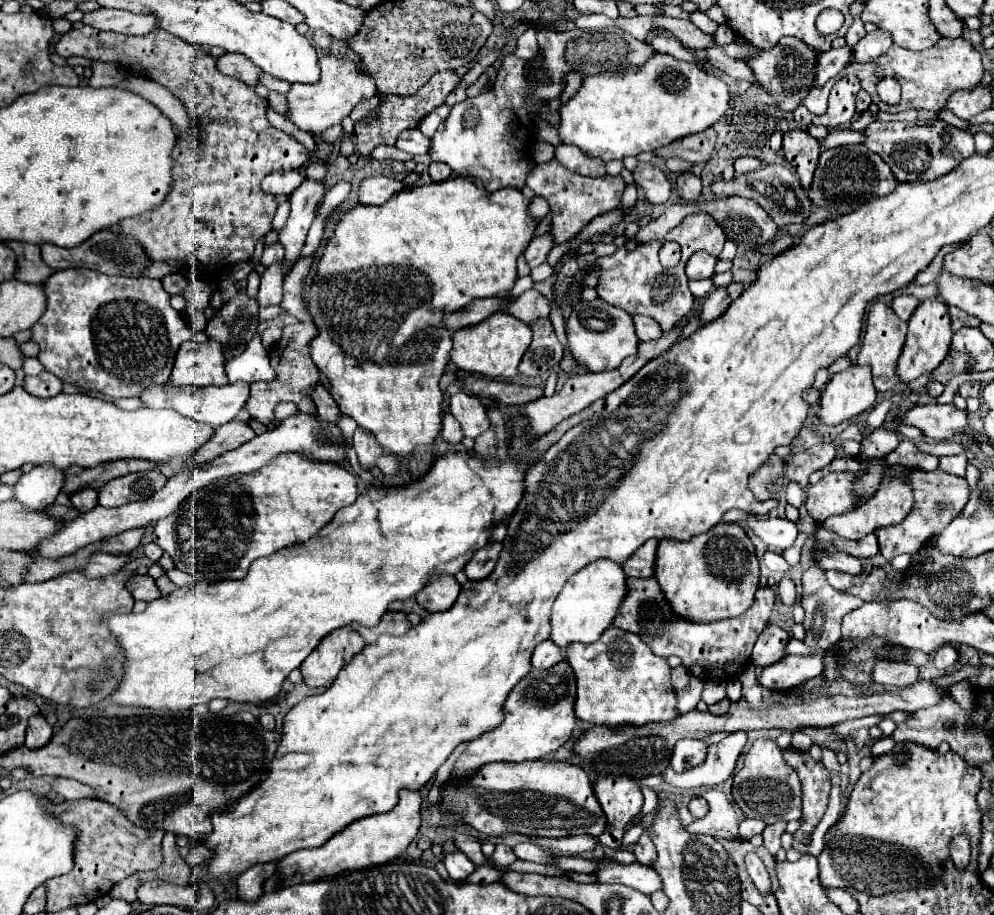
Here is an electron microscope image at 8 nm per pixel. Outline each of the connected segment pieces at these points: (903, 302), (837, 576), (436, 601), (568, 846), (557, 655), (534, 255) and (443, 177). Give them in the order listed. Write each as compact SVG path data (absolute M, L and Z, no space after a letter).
M899 295L893 299L891 307L893 311L903 319L903 321L909 321L909 317L913 315L913 309L919 305L919 299L913 297L913 295Z
M827 571L827 581L839 589L839 591L849 591L851 587L859 585L859 577L853 577L853 575L845 575L845 573L839 573L839 571Z
M435 577L415 595L415 599L429 613L447 611L457 601L459 591L461 585L455 581L455 577Z
M575 835L575 837L563 837L563 839L531 839L531 841L541 847L555 849L563 855L577 855L577 853L591 851L595 847L595 837L589 837L589 835Z
M547 639L547 641L543 641L543 643L539 643L539 645L535 647L531 665L533 665L535 669L549 669L549 667L557 665L559 661L563 661L561 649L559 649L551 639Z
M545 231L545 233L539 235L539 237L535 237L535 239L529 243L527 251L525 251L525 259L527 259L529 267L537 267L537 265L545 263L545 261L547 261L547 255L549 255L549 251L551 251L553 245L555 245L555 243L551 241L551 233L549 233L549 231Z
M431 163L429 177L431 177L431 181L447 181L451 177L451 169L445 163Z

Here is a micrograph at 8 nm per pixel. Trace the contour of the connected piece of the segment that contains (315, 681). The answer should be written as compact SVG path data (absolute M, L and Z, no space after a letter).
M351 627L331 631L301 665L305 685L311 689L329 687L343 665L347 665L363 647L363 637Z

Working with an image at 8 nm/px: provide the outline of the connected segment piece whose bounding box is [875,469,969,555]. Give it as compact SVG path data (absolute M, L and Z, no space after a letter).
M915 469L907 475L907 481L915 493L915 507L909 519L905 519L903 523L875 531L879 539L879 549L883 555L901 555L901 553L913 555L915 551L919 551L919 545L923 545L923 541L927 541L933 533L939 533L943 527L947 527L947 523L951 523L951 515L959 515L963 505L969 501L967 481L963 477L949 475L941 469L935 469L935 471Z

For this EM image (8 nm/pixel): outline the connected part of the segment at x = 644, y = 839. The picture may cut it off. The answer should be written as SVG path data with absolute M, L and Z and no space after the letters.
M647 829L643 831L641 839L635 843L633 853L635 853L635 857L637 857L637 861L639 861L641 865L651 865L651 863L655 861L655 845L653 845Z

